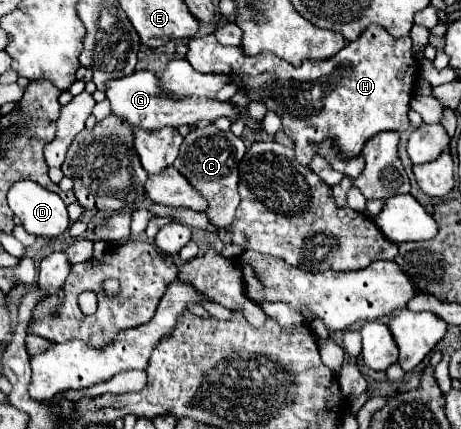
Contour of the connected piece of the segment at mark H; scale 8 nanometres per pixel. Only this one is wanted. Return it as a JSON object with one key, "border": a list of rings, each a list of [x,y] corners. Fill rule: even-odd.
{"border":[[[370,24],[358,40],[348,42],[330,60],[306,60],[298,68],[288,64],[286,60],[274,56],[272,52],[244,56],[242,48],[222,46],[212,34],[192,38],[188,44],[186,60],[198,72],[204,72],[204,74],[208,74],[208,72],[230,74],[234,80],[242,82],[242,94],[248,100],[268,102],[268,108],[282,116],[282,122],[284,122],[282,130],[294,140],[296,160],[302,162],[304,166],[310,164],[310,160],[316,154],[316,146],[328,136],[336,140],[336,146],[340,148],[342,156],[350,158],[350,156],[358,156],[362,152],[362,146],[370,136],[384,132],[384,130],[404,132],[410,126],[408,110],[410,110],[412,88],[414,88],[414,82],[418,76],[418,64],[414,62],[414,56],[412,56],[412,40],[410,40],[410,36],[392,38],[386,30],[382,30],[376,24]]]}

